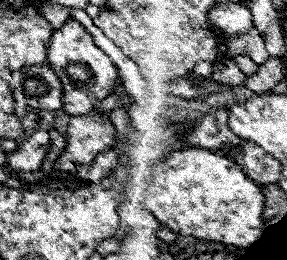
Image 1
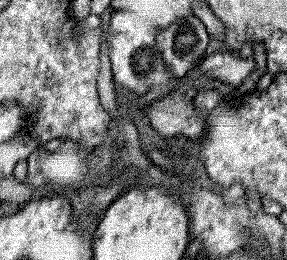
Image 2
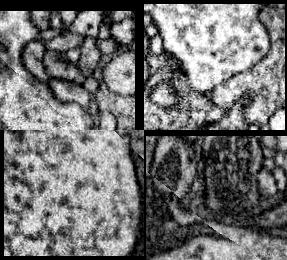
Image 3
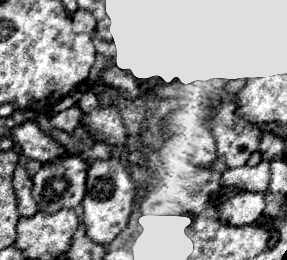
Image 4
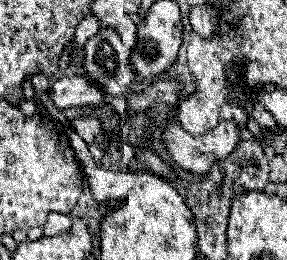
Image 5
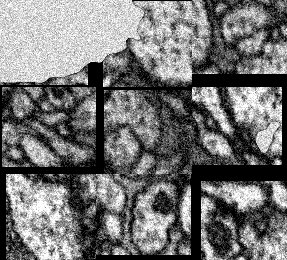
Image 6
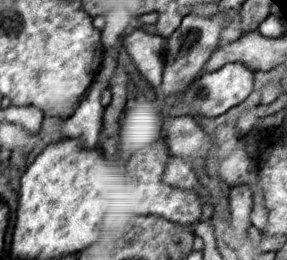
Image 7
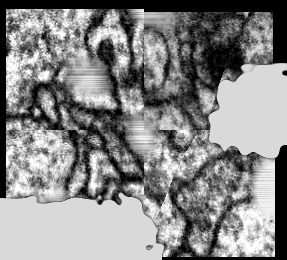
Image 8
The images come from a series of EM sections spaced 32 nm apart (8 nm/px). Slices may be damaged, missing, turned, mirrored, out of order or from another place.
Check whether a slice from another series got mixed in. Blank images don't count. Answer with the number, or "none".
3

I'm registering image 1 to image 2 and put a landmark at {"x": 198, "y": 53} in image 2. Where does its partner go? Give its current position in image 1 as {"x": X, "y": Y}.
{"x": 33, "y": 102}

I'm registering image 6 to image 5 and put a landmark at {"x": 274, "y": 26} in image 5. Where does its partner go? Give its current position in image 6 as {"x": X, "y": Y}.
{"x": 47, "y": 234}

